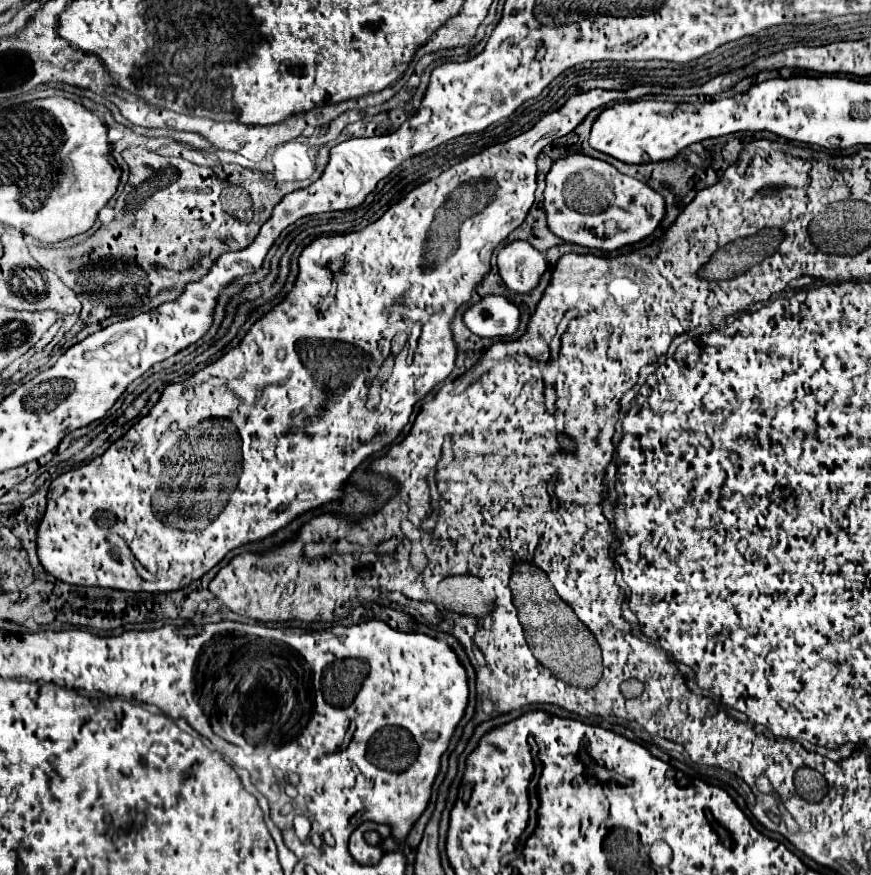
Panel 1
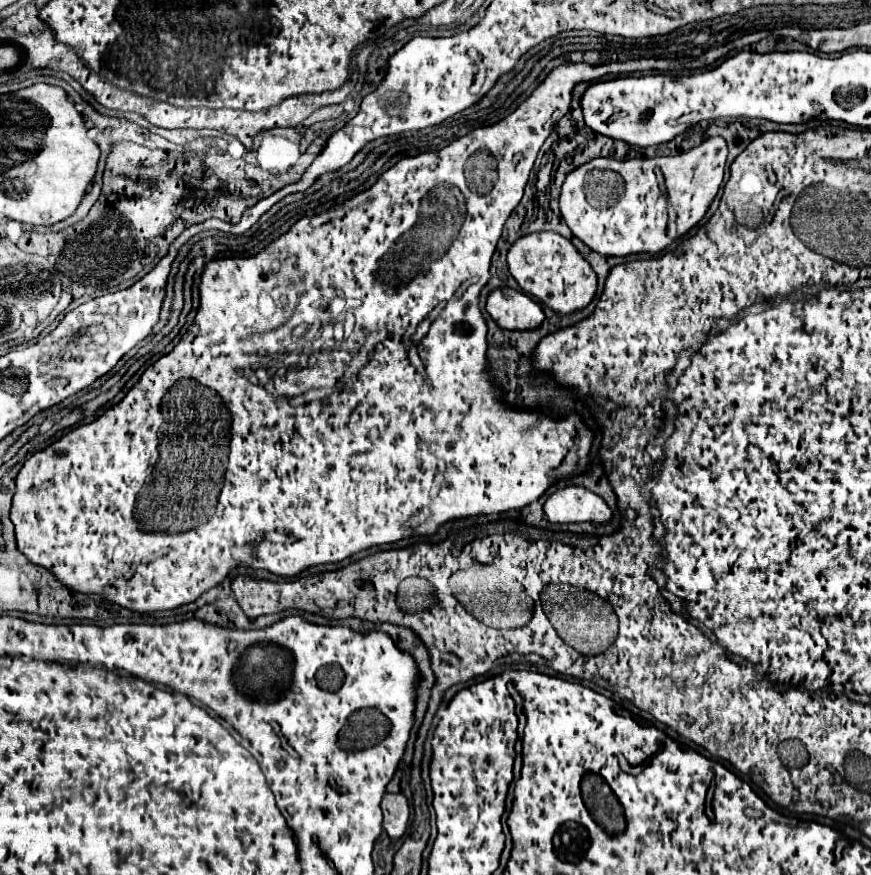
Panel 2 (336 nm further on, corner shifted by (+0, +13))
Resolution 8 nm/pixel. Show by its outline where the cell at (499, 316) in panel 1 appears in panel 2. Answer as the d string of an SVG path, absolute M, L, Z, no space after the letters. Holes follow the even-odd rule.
M493 290L487 298L487 312L493 320L507 330L529 330L537 328L545 314L541 306L517 290Z

